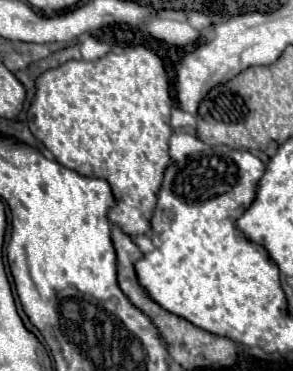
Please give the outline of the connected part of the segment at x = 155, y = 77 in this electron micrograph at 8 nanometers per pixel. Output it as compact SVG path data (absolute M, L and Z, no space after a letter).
M85 37L81 41L81 55L85 61L67 61L55 69L45 71L37 79L37 93L27 111L27 123L31 133L55 155L63 167L73 169L85 177L99 177L109 181L117 201L117 205L109 209L109 219L129 237L137 237L149 233L151 229L149 221L155 209L159 187L163 183L163 173L171 163L169 121L173 101L169 95L169 81L163 69L163 61L143 45L128 45L124 48L114 45L111 49L107 43Z

